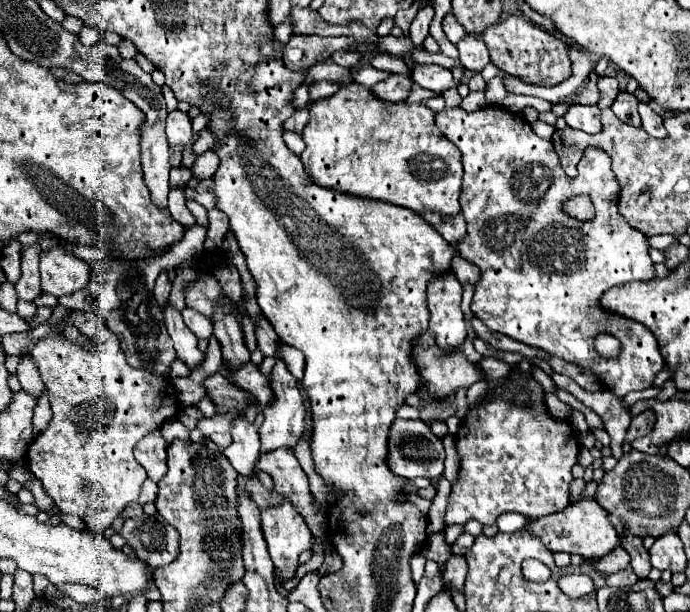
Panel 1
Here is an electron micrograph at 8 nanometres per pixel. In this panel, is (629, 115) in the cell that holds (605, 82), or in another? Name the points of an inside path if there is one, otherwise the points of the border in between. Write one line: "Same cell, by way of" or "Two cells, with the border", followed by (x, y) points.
Two cells, with the border (611, 108), (613, 101), (617, 98), (617, 95), (619, 94), (619, 91), (622, 88)

